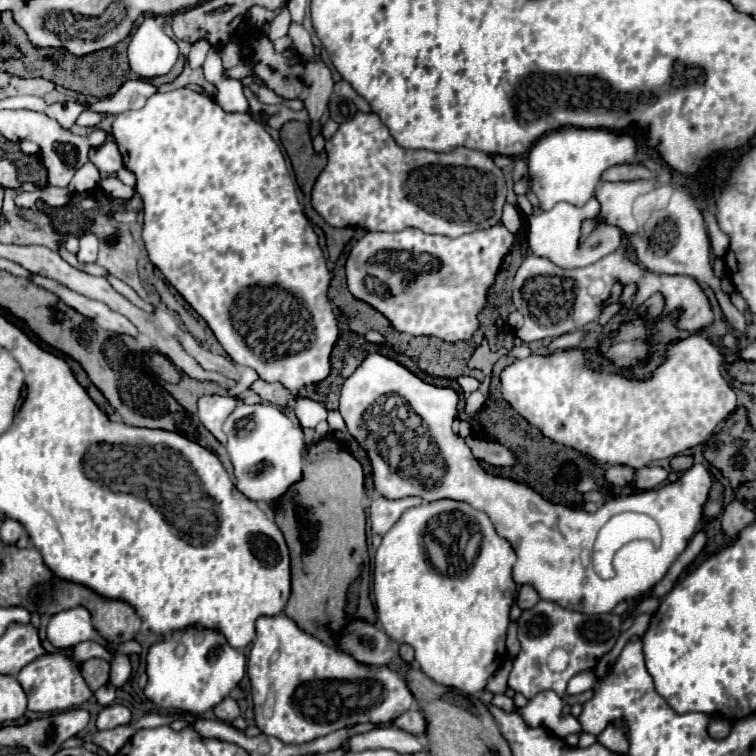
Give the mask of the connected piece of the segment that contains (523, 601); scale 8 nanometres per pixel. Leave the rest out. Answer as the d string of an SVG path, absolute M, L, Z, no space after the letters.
M522 585L520 587L520 591L518 591L518 607L520 609L530 609L530 607L534 607L536 603L538 603L538 593L536 593L536 589L534 587L530 587L530 585Z

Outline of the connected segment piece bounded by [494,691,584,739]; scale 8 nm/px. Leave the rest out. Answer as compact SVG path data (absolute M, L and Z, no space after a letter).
M554 691L538 693L524 707L516 707L514 701L510 697L506 697L506 695L496 695L494 705L500 707L502 711L506 711L506 713L518 713L526 721L526 725L550 729L562 739L566 735L570 735L570 733L576 733L576 735L584 733L576 717L562 715L564 703Z

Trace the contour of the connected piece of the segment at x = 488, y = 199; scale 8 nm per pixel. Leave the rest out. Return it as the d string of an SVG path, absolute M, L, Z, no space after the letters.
M358 111L350 121L342 123L338 127L338 131L332 135L332 139L326 141L326 155L328 155L328 163L322 169L322 173L318 175L314 187L312 187L312 207L314 211L332 227L360 227L364 231L402 231L406 227L416 227L424 233L434 233L434 235L448 235L448 237L460 237L464 233L474 233L474 231L482 231L488 229L496 223L500 223L502 217L502 205L506 203L506 181L502 171L494 165L492 157L482 153L482 151L474 151L474 149L452 149L448 153L436 153L436 151L412 151L412 149L404 149L400 147L392 135L388 133L386 125L380 121L380 117L376 113L362 113Z

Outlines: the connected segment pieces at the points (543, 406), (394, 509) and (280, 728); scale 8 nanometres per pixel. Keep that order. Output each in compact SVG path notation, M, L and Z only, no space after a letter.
M688 337L670 345L668 359L658 367L652 379L640 381L612 369L596 367L588 361L584 351L572 349L550 355L530 355L510 363L500 373L500 387L502 397L510 407L554 443L574 447L600 465L628 465L632 469L642 469L652 461L670 459L704 443L714 427L736 409L736 393L720 373L720 365L728 365L736 359L738 355L724 355L704 337Z
M376 497L370 505L370 523L372 523L372 533L384 535L396 521L398 517L410 509L412 505L420 505L420 497L404 497L404 499L386 499L386 497Z
M284 613L272 617L258 617L256 637L246 661L246 673L250 677L250 691L254 701L256 725L264 735L276 737L282 743L300 745L316 737L328 735L336 729L344 729L354 723L374 723L388 725L402 713L414 707L414 697L408 691L402 675L390 667L360 665L354 657L336 651L330 645L324 645L318 637L302 631L290 617Z

